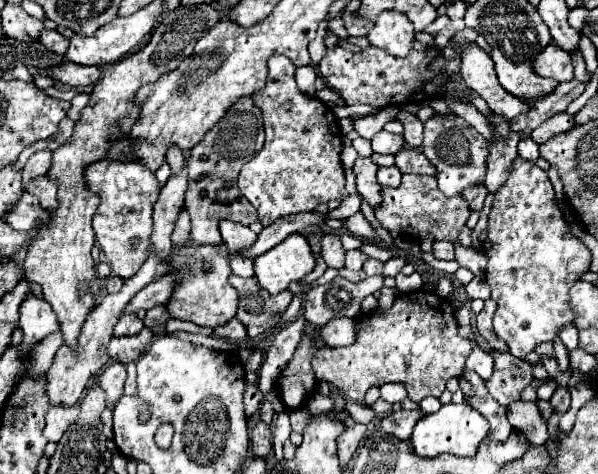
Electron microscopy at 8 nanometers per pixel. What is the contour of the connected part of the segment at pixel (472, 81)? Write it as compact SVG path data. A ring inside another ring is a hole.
M477 44L463 48L461 76L465 84L473 92L477 92L497 116L503 116L507 120L513 120L519 114L527 114L535 104L533 100L521 100L519 96L513 96L505 88L501 88L489 54L483 52Z

